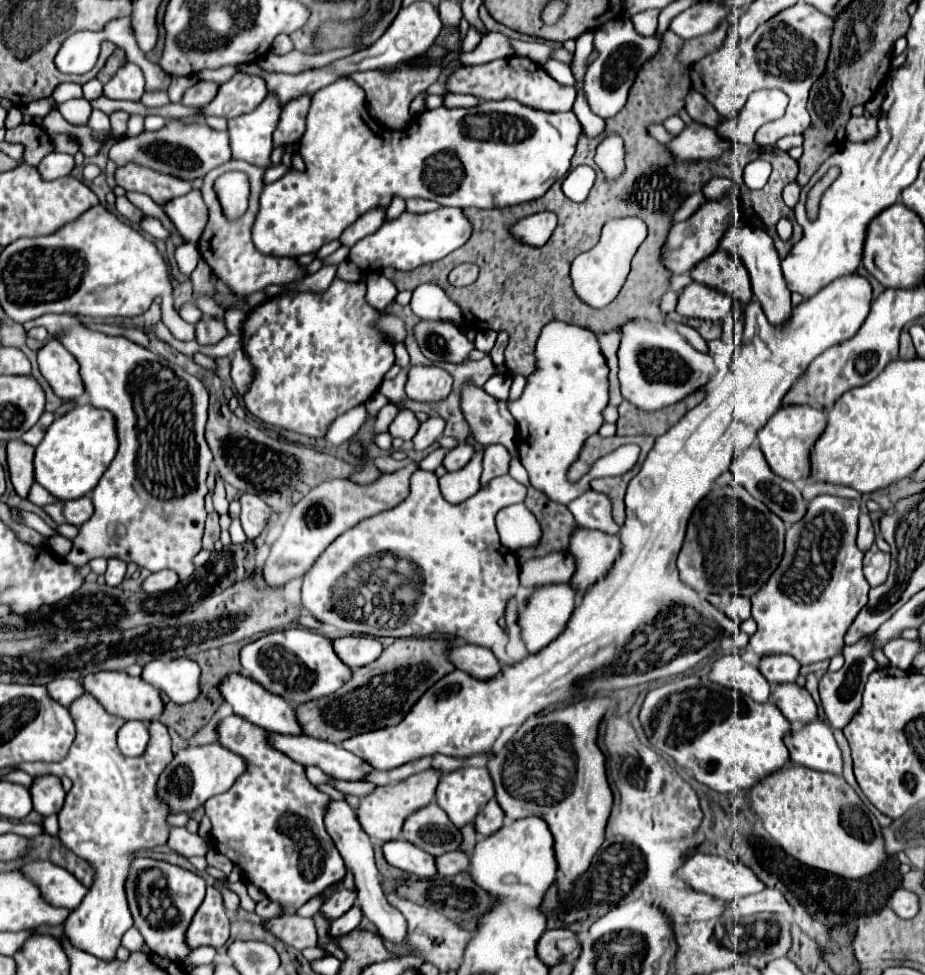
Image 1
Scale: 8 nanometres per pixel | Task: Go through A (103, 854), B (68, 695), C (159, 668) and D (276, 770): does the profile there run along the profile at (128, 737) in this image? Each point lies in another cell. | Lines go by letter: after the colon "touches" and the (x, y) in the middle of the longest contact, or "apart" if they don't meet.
A: touches (118, 746)
B: apart
C: apart
D: apart

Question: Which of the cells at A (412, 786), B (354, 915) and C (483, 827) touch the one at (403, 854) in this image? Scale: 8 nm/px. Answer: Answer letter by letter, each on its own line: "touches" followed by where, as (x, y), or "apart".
A: touches (392, 839)
B: apart
C: apart

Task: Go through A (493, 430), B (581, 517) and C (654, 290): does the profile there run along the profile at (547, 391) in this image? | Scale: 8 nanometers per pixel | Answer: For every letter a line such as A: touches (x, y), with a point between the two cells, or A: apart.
A: touches (516, 429)
B: touches (578, 496)
C: touches (566, 323)

